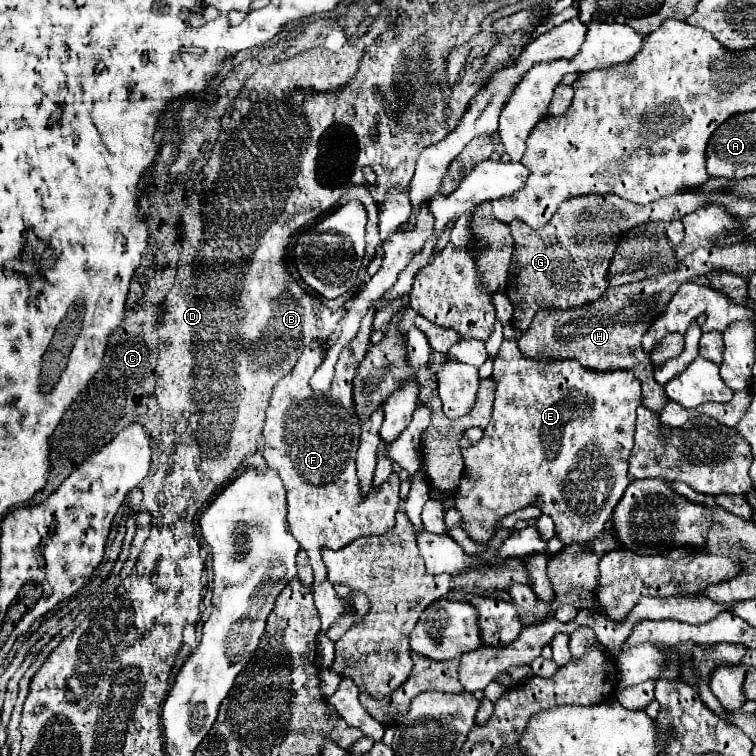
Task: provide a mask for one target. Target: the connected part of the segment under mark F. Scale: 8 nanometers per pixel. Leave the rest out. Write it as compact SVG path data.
M374 308L368 310L358 334L350 340L348 346L342 348L330 390L316 392L308 386L308 380L326 358L328 344L318 340L304 348L292 372L276 384L262 432L266 464L280 474L286 488L290 532L300 542L300 548L306 550L312 562L314 606L322 618L324 632L330 628L334 618L348 608L344 608L342 600L340 606L330 606L326 602L326 588L332 588L332 584L326 578L324 562L320 560L320 548L326 546L338 550L340 546L348 546L348 542L360 536L386 534L394 528L394 516L400 506L398 474L393 472L380 488L374 486L374 494L364 494L360 490L360 480L356 478L354 464L360 436L360 420L354 412L352 378L368 352L374 312Z

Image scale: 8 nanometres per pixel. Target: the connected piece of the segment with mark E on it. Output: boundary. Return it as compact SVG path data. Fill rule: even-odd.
M504 340L500 346L498 356L494 358L494 372L492 378L496 380L496 402L494 402L494 412L492 420L484 430L484 438L478 440L476 444L462 448L462 458L464 458L464 474L460 480L460 486L456 490L456 504L454 508L462 514L462 530L472 538L482 544L488 544L488 540L494 536L496 526L500 520L524 506L540 506L542 514L548 514L554 524L556 524L556 534L564 544L572 542L588 542L592 540L608 520L612 518L614 506L622 498L626 486L628 486L628 454L632 450L632 434L634 434L634 422L636 422L636 408L642 404L642 392L640 392L640 380L634 378L632 372L592 372L576 360L538 360L538 358L528 358L520 352L516 340Z

